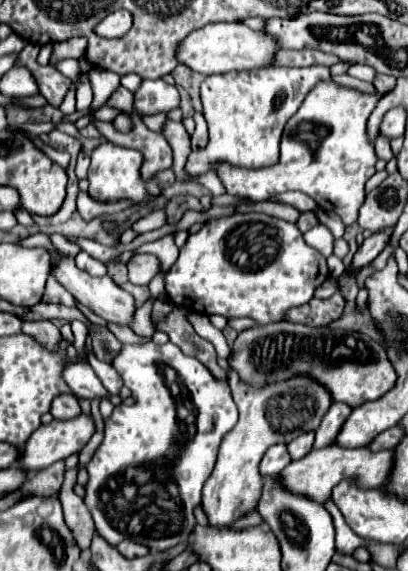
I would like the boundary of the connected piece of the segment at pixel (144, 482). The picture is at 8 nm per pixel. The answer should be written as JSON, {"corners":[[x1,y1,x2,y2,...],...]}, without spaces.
{"corners":[[146,342,146,344,124,344,122,350,116,354,116,358,112,360,112,366,116,368,116,372,122,376,124,384,132,390,132,396,136,400,134,406,118,406,114,408,112,416,108,420,104,420,104,438,100,442,100,446,96,448,92,460,88,462,86,470,88,470,88,484,86,484,86,506,94,518,94,524,96,524,96,530,98,534,110,542,112,546,116,546,118,542,122,540,132,540,132,542,140,542,144,546,148,546,152,552,164,552,176,544,182,544,186,542,192,526,194,526,194,506,200,504,200,494,202,494,202,486,204,482,210,478,212,470,214,470,214,464,216,464,216,456,218,456,218,448,220,448,220,442,224,438,224,434,228,434,236,422,238,422,238,408,232,400,232,394,230,394,230,386,228,382,220,382,216,380,208,368,204,364,200,364,196,358,192,356,186,356,182,354,182,350,178,346,174,346,172,342,168,344,154,344,154,342]]}

